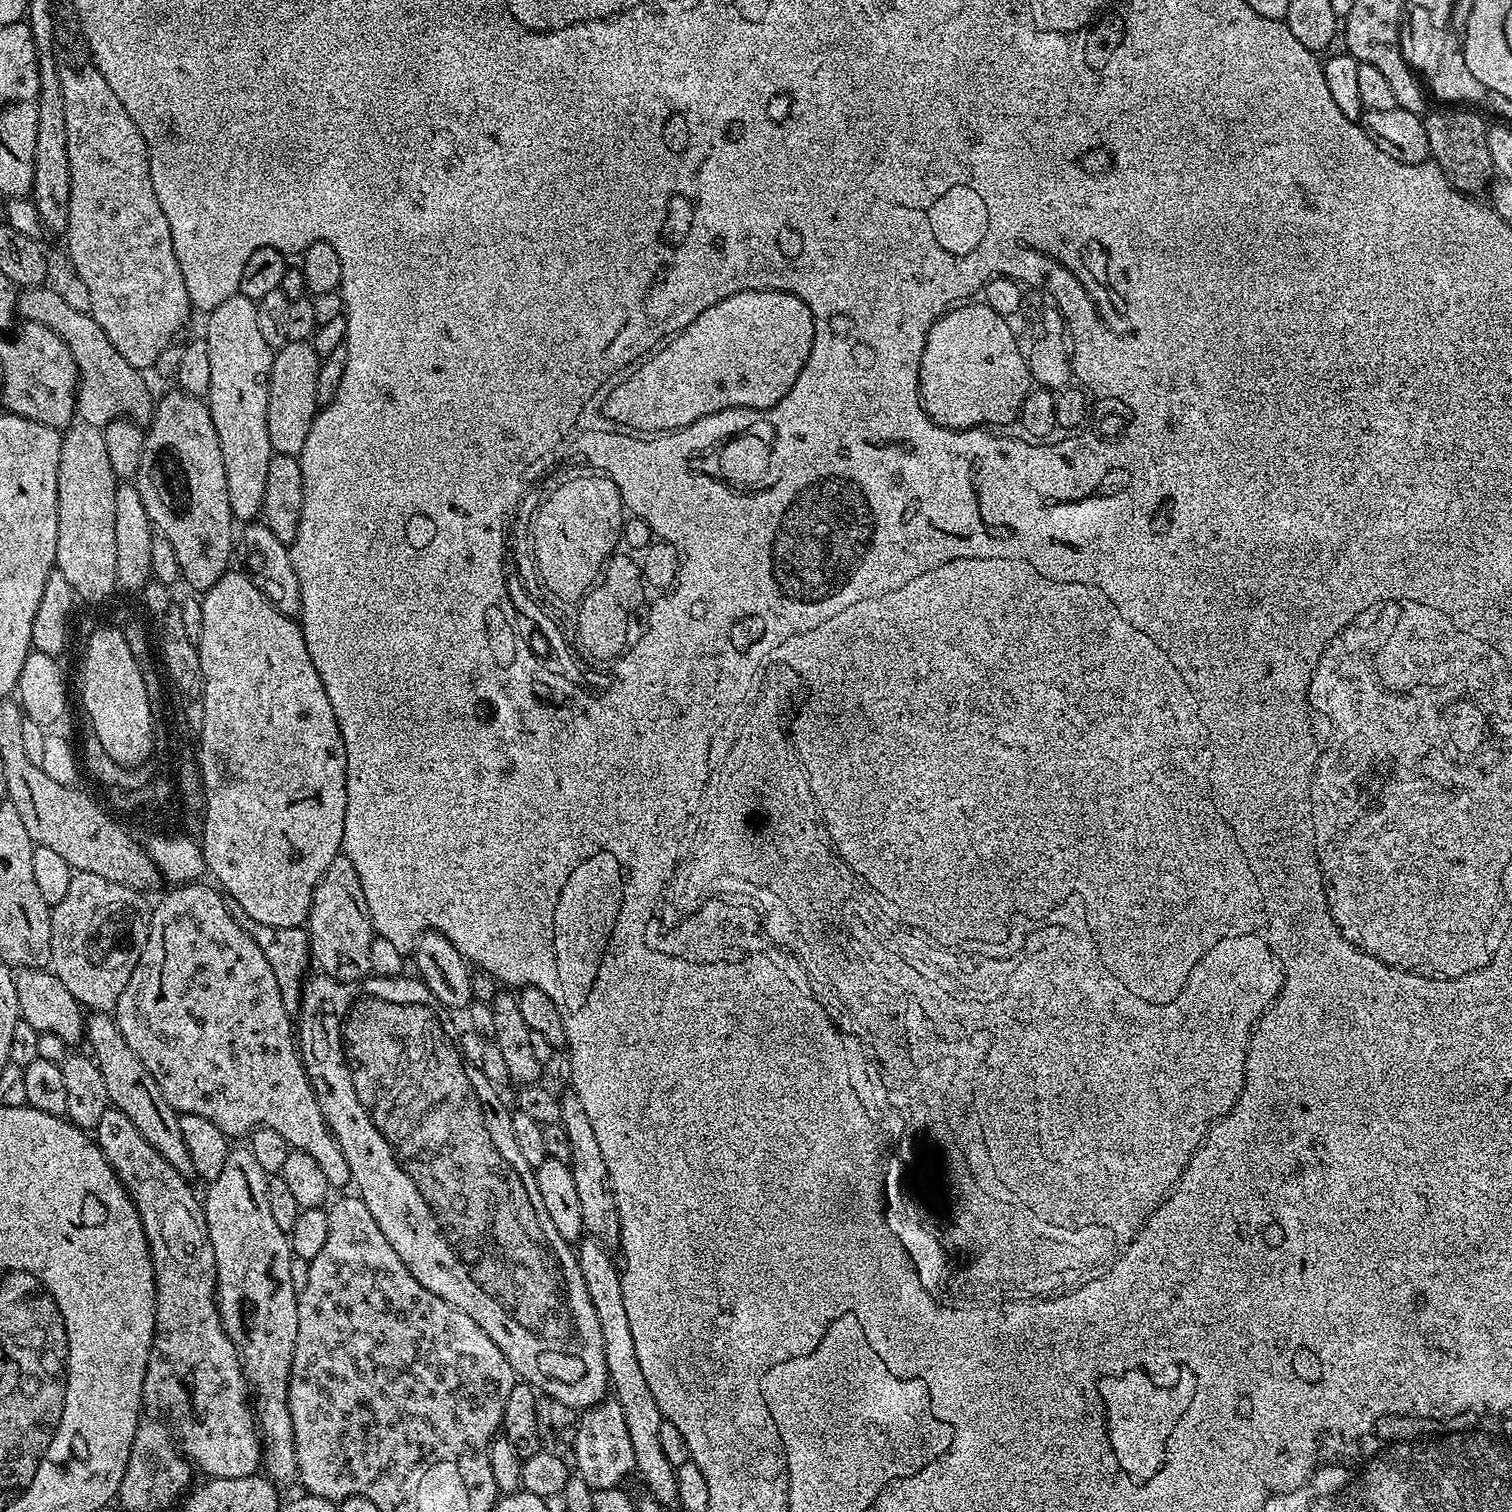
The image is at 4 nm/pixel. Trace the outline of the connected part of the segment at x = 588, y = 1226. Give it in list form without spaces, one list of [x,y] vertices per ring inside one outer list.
[[[568,1090],[565,1096],[559,1097],[559,1102],[559,1123],[564,1125],[566,1134],[570,1137],[570,1167],[574,1174],[574,1187],[582,1205],[582,1222],[585,1233],[609,1250],[619,1249],[622,1223],[620,1211],[614,1198],[614,1186],[610,1182],[610,1170],[606,1170],[606,1161],[602,1159],[602,1150],[598,1146],[598,1138],[594,1135],[590,1118],[586,1115],[586,1109],[576,1097],[575,1091]]]

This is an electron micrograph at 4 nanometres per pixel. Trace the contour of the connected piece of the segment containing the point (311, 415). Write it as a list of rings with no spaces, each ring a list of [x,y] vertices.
[[[289,340],[275,349],[272,369],[268,375],[268,405],[266,406],[266,430],[270,434],[273,453],[299,457],[302,446],[306,446],[306,434],[314,422],[318,405],[318,370],[321,357],[311,342]]]

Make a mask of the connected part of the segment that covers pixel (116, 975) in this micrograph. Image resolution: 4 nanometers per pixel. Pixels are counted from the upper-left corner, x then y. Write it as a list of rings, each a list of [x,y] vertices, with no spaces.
[[[76,872],[70,882],[70,890],[66,890],[66,898],[52,908],[50,968],[62,986],[66,986],[66,990],[70,990],[70,994],[74,994],[74,998],[85,1009],[111,1013],[118,998],[122,998],[122,990],[126,990],[126,982],[130,982],[130,974],[134,974],[134,966],[138,966],[138,958],[142,958],[142,950],[152,928],[152,908],[144,900],[147,899],[141,893],[118,882],[110,882],[110,878]]]

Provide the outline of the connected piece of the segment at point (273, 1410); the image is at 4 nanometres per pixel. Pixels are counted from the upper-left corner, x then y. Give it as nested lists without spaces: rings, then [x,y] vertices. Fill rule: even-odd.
[[[233,1147],[229,1151],[226,1163],[222,1165],[222,1174],[214,1178],[207,1185],[208,1193],[203,1193],[202,1203],[204,1206],[204,1217],[208,1227],[208,1237],[214,1246],[214,1262],[216,1263],[216,1299],[220,1309],[220,1321],[224,1323],[224,1328],[228,1332],[230,1339],[235,1342],[236,1347],[240,1349],[240,1359],[244,1365],[244,1371],[250,1381],[251,1391],[256,1391],[256,1404],[254,1400],[254,1416],[258,1421],[258,1431],[262,1437],[262,1468],[271,1479],[275,1480],[277,1485],[284,1486],[287,1480],[295,1481],[296,1474],[296,1450],[294,1448],[294,1426],[290,1420],[290,1410],[288,1409],[288,1379],[292,1369],[292,1359],[294,1358],[294,1346],[298,1338],[298,1306],[296,1301],[298,1294],[294,1290],[294,1282],[290,1282],[290,1262],[292,1261],[292,1246],[289,1233],[280,1229],[278,1222],[270,1215],[270,1201],[266,1198],[266,1186],[268,1185],[269,1173],[258,1166],[254,1159],[251,1147],[244,1148]]]

